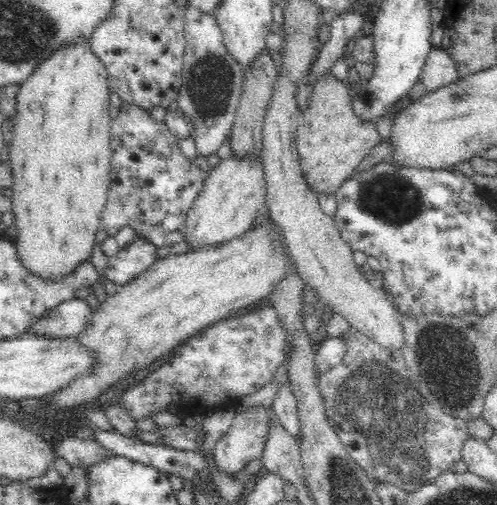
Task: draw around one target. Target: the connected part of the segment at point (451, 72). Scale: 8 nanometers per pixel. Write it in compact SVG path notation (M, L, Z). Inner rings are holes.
M435 48L427 57L426 65L423 66L419 81L427 90L436 90L441 86L449 85L459 79L459 66L456 60L442 48Z

